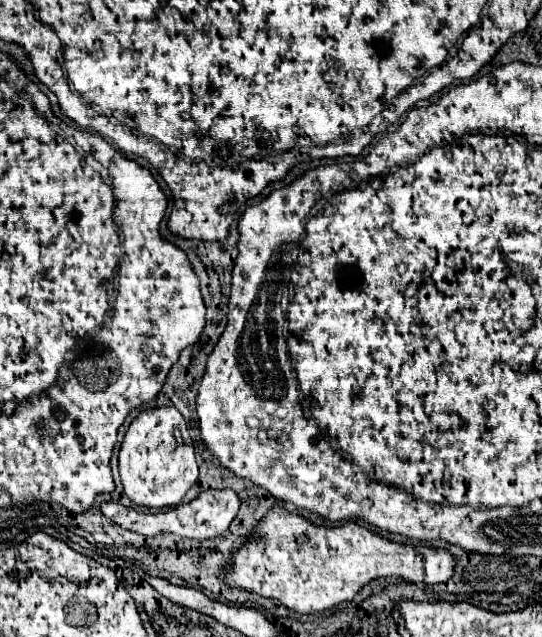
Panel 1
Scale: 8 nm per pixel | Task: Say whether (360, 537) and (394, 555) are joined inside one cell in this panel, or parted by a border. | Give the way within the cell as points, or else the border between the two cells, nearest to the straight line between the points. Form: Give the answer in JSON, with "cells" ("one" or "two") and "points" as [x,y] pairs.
{"cells":"one","points":[[377,544]]}

